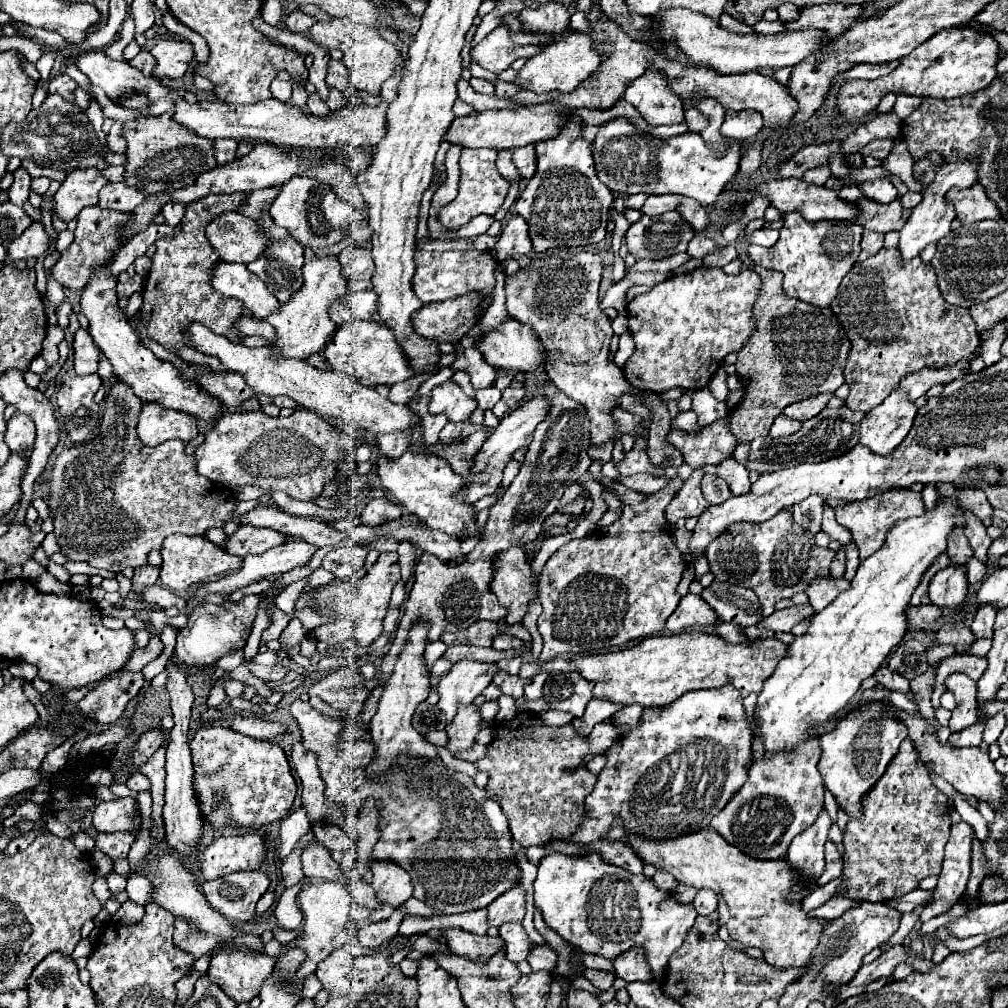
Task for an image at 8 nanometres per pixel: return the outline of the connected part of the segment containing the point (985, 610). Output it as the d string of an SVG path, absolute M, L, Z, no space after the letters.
M990 605L978 607L978 611L974 613L974 619L972 619L972 625L970 625L976 639L984 639L984 637L994 635L994 617L996 617L994 607L990 607Z

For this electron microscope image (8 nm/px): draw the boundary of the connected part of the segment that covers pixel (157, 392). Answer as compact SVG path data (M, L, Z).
M108 265L98 267L98 271L92 275L90 283L82 291L82 313L90 321L90 335L94 343L100 347L100 351L108 357L108 361L114 367L114 375L118 381L128 383L134 393L142 401L156 401L168 409L190 413L192 417L204 419L204 421L216 421L222 417L222 409L226 409L216 397L210 397L210 393L202 393L198 389L196 381L186 379L170 361L160 361L150 349L146 349L140 339L136 337L134 329L130 327L128 319L124 317L122 309L118 307L116 299L116 279L108 273Z

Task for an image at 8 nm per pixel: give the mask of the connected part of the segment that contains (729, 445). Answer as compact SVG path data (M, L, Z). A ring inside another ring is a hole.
M724 419L716 421L710 427L704 427L696 435L672 429L668 431L666 441L674 445L682 453L684 463L688 463L694 469L722 463L730 457L732 449L736 447L736 437L730 433Z

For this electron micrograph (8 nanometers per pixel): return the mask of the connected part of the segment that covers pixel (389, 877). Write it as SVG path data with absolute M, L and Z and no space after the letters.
M390 861L372 863L372 887L376 891L378 901L388 903L392 907L402 907L412 897L410 875Z

